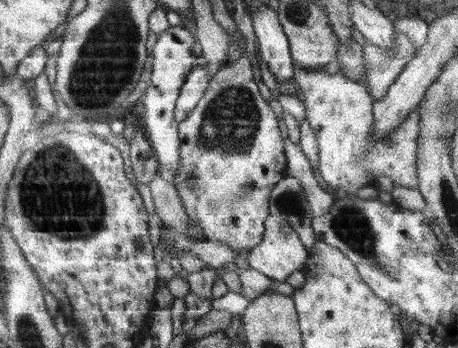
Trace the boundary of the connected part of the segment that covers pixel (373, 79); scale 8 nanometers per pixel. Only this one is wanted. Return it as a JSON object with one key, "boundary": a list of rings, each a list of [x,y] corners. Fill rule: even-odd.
{"boundary":[[[394,31],[391,41],[393,46],[389,48],[373,46],[367,40],[359,46],[365,68],[363,87],[373,100],[378,100],[386,94],[387,88],[413,56],[413,44],[400,31]]]}

